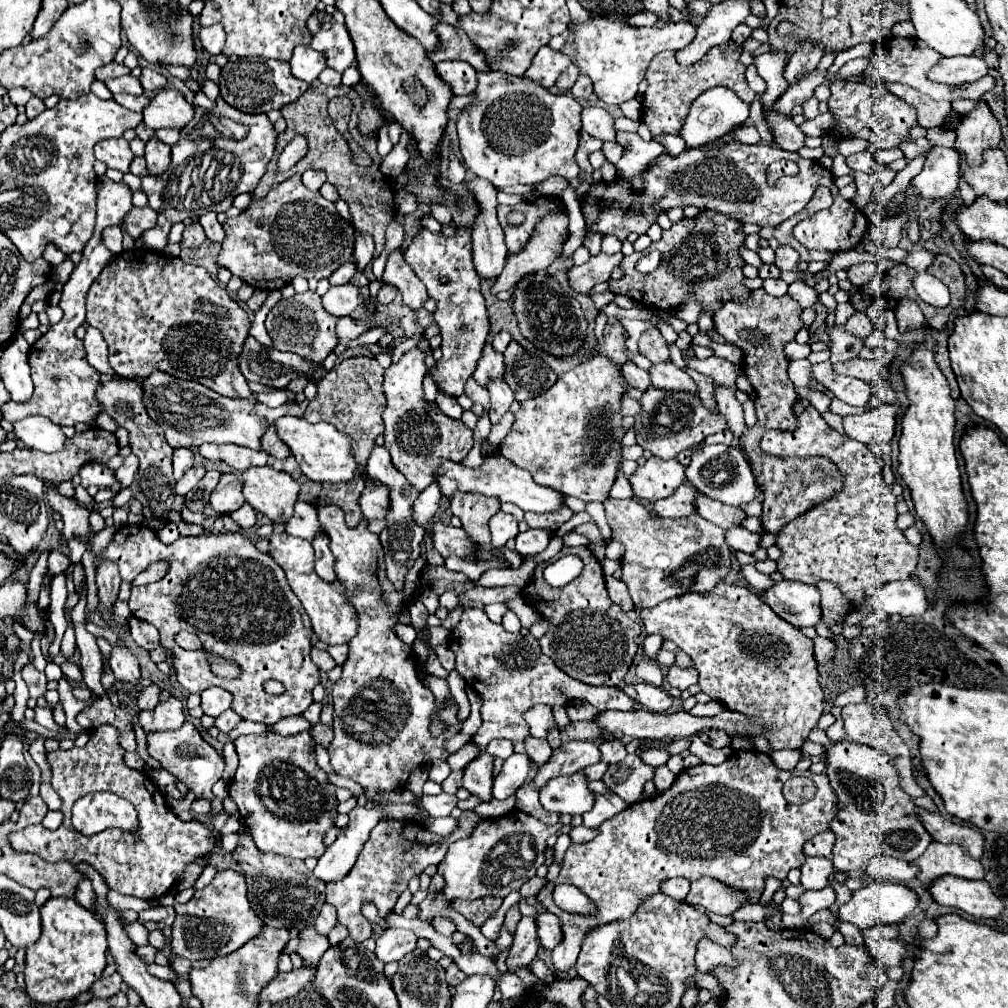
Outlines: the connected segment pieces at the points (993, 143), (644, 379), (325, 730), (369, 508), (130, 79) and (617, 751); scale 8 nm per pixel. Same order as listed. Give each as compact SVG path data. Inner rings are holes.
M983 99L975 105L975 109L963 115L955 133L955 149L967 155L967 163L979 163L983 151L997 147L1001 141L999 121L993 117L989 105Z
M627 361L621 365L621 371L623 371L623 379L627 385L631 387L637 387L639 391L645 391L647 387L651 387L651 379L649 379L649 373L645 369L639 369L635 363Z
M313 723L311 725L311 735L313 735L313 739L315 739L315 743L321 743L323 747L329 747L329 741L331 741L331 727L329 725L325 725L325 723Z
M381 483L367 485L359 497L359 507L367 521L383 519L387 515L387 487Z
M123 75L123 77L115 77L115 79L107 79L107 89L111 93L131 93L131 95L141 95L143 87L139 83L139 79L135 79L133 75Z
M605 741L599 745L601 753L603 753L603 761L609 765L609 763L619 763L627 757L627 751L625 751L625 743L623 741Z

